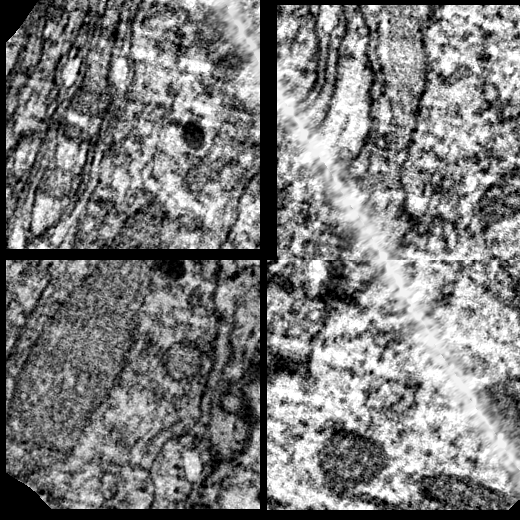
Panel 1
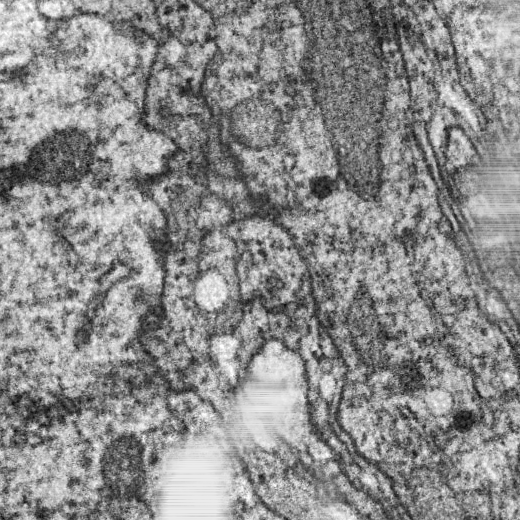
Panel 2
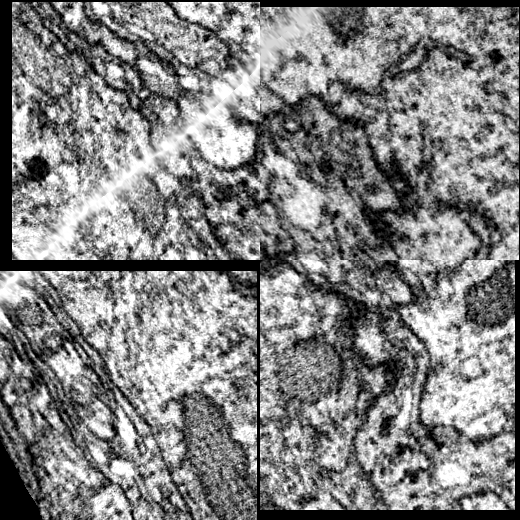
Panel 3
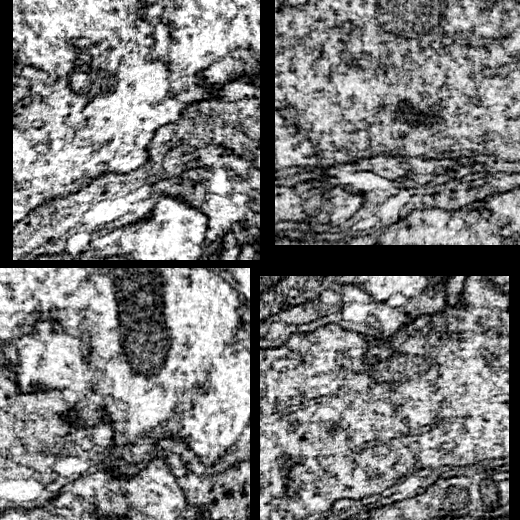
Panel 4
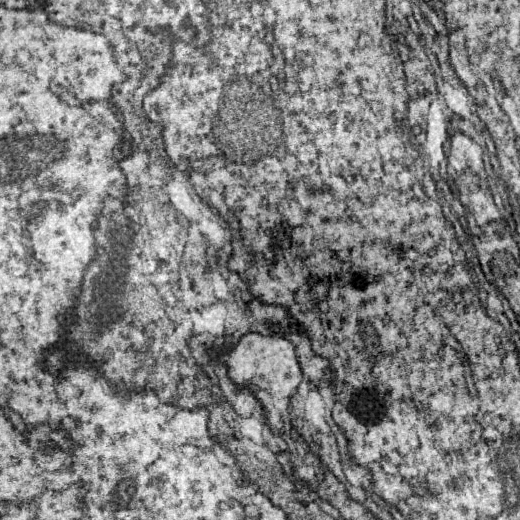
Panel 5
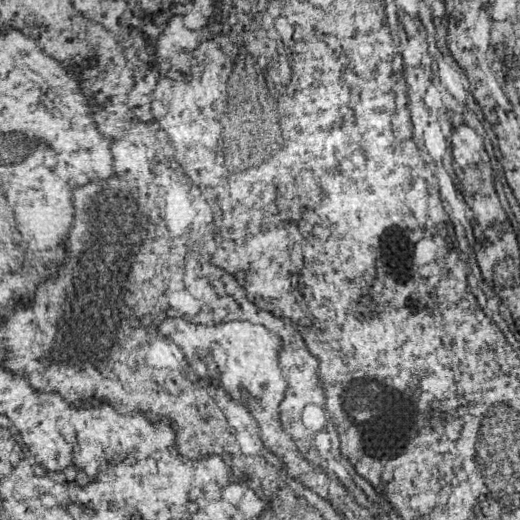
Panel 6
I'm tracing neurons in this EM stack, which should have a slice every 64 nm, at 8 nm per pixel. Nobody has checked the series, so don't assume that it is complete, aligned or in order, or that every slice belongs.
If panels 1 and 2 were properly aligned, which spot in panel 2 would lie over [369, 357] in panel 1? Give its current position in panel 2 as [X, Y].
[118, 245]

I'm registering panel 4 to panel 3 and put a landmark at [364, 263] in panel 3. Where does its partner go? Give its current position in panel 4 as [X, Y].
[50, 456]

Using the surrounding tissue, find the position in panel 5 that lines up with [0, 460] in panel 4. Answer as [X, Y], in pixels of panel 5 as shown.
[191, 263]

